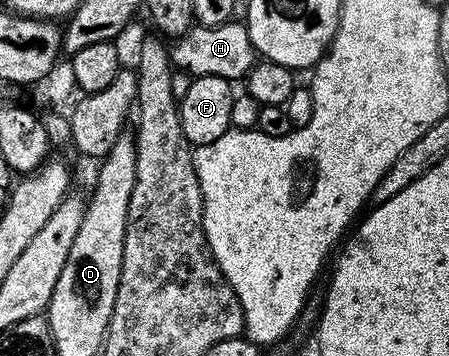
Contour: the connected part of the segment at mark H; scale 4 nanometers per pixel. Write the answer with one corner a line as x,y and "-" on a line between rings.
230,22
219,26
197,24
187,34
176,37
171,44
174,69
181,69
192,77
214,76
230,82
244,81
259,59
259,53
251,42
251,34
244,23

